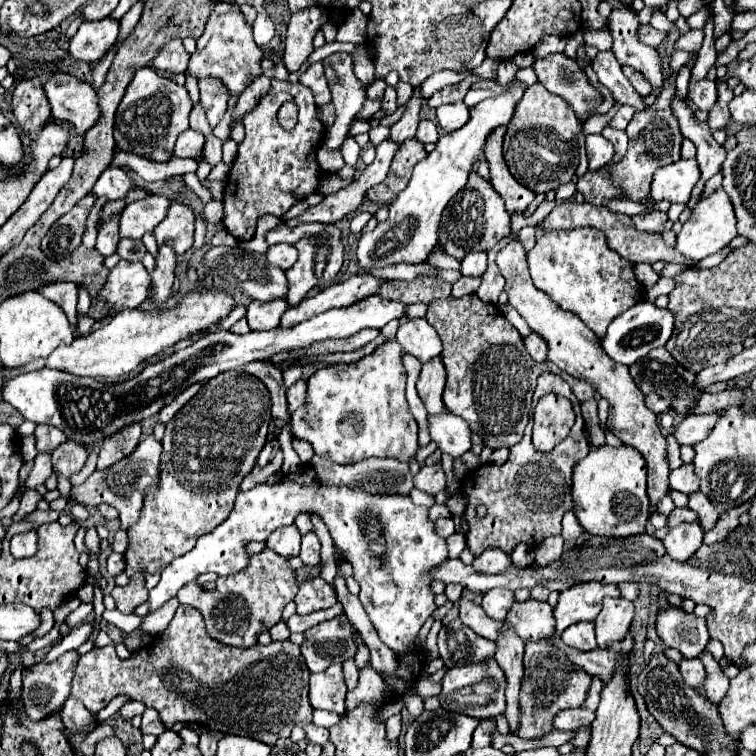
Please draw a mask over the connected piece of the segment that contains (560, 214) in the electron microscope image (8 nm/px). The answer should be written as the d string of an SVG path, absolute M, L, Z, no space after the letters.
M560 202L544 220L544 230L556 230L556 228L584 228L584 226L592 226L602 230L608 236L608 244L612 244L612 248L616 248L616 252L620 252L626 260L632 260L634 264L638 262L648 262L654 264L658 260L664 262L684 262L684 264L694 264L692 260L680 256L680 252L676 252L676 248L666 248L664 240L660 234L656 232L638 232L630 220L630 216L626 214L618 214L612 212L608 206L592 206L588 202Z

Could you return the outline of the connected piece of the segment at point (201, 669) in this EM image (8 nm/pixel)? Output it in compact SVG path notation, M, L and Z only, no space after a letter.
M182 604L176 610L170 626L160 632L152 644L132 652L128 660L120 660L116 656L114 644L86 652L78 660L70 696L74 694L74 698L80 700L92 714L102 710L112 698L128 696L132 700L144 702L148 708L158 710L166 728L174 726L176 722L198 722L212 730L256 738L274 746L278 738L288 738L296 724L312 722L314 708L308 700L308 676L310 670L304 664L300 646L292 642L270 642L268 646L256 644L252 648L226 646L210 638L204 626L204 616L196 608Z

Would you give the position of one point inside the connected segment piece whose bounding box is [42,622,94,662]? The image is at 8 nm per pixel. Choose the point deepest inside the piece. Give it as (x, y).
(78, 635)

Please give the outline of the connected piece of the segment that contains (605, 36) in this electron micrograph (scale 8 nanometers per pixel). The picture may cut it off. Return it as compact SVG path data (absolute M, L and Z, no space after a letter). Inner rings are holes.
M586 30L586 44L596 46L598 50L612 50L612 34L610 30Z

